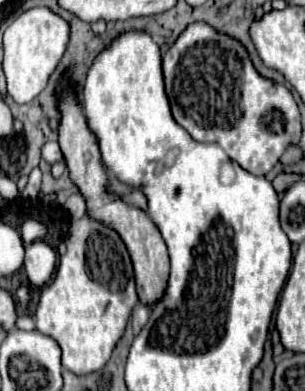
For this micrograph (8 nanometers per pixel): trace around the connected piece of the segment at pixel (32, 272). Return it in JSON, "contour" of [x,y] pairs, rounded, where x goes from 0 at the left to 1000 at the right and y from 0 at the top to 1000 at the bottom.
{"contour":[[[115,616],[95,627],[95,647],[82,647],[82,693],[102,739],[141,734],[174,708],[180,673],[187,652],[154,621]]]}

